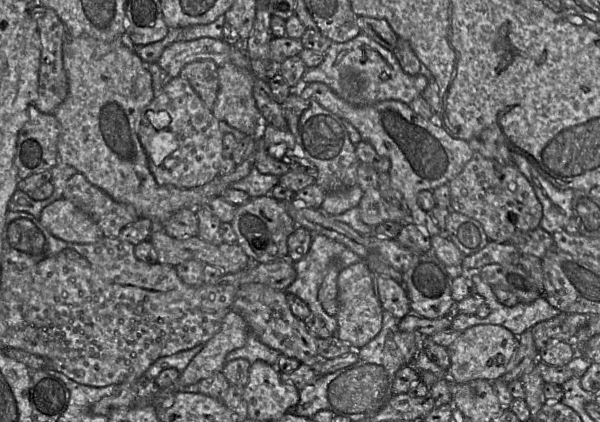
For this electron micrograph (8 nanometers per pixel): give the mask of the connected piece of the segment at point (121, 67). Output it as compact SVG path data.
M67 35L63 44L63 65L68 77L69 91L66 99L56 109L54 115L60 122L58 157L74 167L97 188L117 202L132 205L140 218L150 219L160 228L180 209L195 209L209 200L220 197L231 185L245 178L255 165L255 153L227 175L218 175L204 186L180 189L157 183L148 165L148 158L138 137L138 126L146 107L155 97L152 75L145 62L135 53L127 36L111 42L89 36L72 37Z

